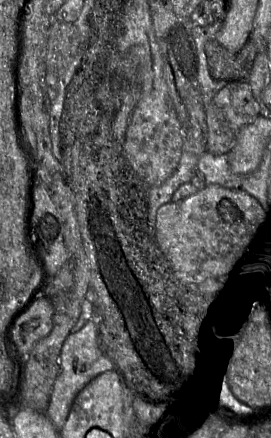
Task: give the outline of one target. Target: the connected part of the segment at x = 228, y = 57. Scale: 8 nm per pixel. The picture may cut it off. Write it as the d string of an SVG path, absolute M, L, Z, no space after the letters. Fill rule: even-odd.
M214 39L207 41L205 53L214 78L227 81L248 80L250 68L244 67L237 60L237 54L229 52L218 41Z

